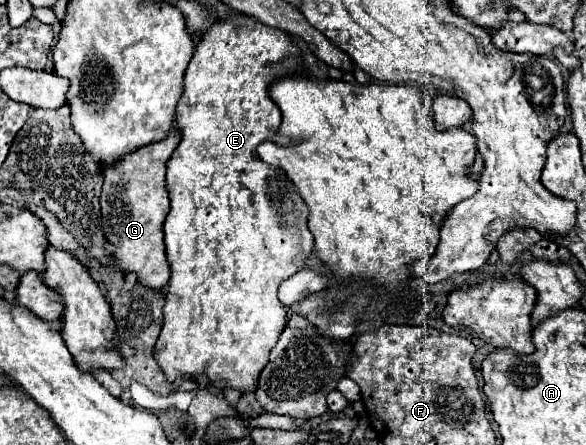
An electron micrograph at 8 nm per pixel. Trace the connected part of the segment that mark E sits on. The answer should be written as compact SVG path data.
M236 16L230 20L220 20L214 22L202 36L200 44L196 46L196 52L188 64L188 70L184 74L184 92L178 100L176 106L176 128L182 134L182 140L178 144L178 148L174 150L172 158L168 160L168 174L166 174L166 190L168 190L168 198L170 198L170 212L164 220L164 242L166 242L166 258L170 264L170 272L172 272L172 280L166 286L166 304L162 308L164 312L164 326L162 332L158 336L158 342L154 346L154 358L158 362L158 366L162 368L162 372L166 374L166 380L174 382L174 378L190 378L196 380L198 376L206 376L210 382L210 386L224 390L224 388L236 388L240 392L252 392L258 386L258 376L262 372L262 368L268 362L268 354L274 348L274 344L278 342L284 326L286 326L286 306L278 300L278 286L290 278L292 274L296 274L298 270L304 268L308 256L314 250L314 238L310 234L308 228L308 206L302 200L302 196L296 194L282 194L288 190L288 178L286 174L282 174L278 168L264 164L258 154L256 148L260 142L264 140L274 140L278 144L290 144L288 138L278 136L278 126L280 126L280 108L274 104L274 100L268 96L268 86L272 80L276 80L278 76L284 74L284 68L280 66L280 62L288 62L288 70L296 72L302 70L300 64L300 50L298 46L284 34L278 32L276 28L270 28L262 22L258 22L252 16Z

